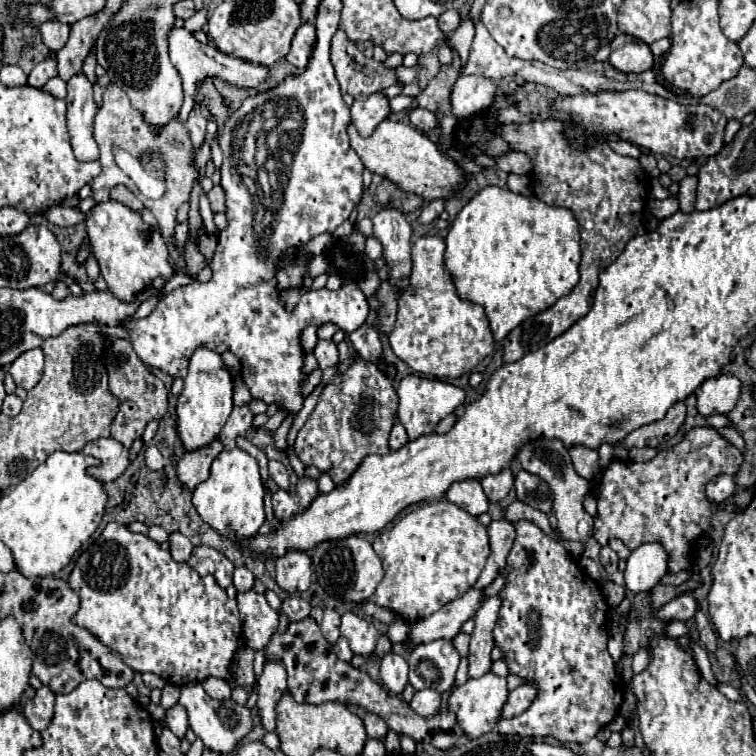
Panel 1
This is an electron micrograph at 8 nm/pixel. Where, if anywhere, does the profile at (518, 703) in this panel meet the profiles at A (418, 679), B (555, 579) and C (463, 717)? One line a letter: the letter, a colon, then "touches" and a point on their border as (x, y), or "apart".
A: apart
B: touches (528, 706)
C: touches (503, 704)

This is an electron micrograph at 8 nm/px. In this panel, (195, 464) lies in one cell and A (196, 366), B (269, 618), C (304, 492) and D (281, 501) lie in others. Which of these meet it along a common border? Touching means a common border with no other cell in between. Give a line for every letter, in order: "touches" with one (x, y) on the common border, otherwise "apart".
A: touches (202, 446)
B: apart
C: apart
D: apart

